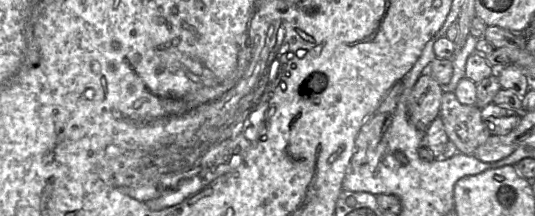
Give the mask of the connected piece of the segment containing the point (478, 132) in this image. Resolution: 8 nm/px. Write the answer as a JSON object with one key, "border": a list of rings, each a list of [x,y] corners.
{"border":[[[444,91],[439,117],[459,153],[472,155],[491,136],[482,120],[481,109],[461,104],[452,91]]]}

